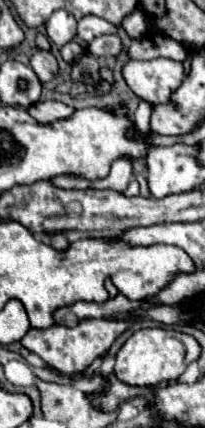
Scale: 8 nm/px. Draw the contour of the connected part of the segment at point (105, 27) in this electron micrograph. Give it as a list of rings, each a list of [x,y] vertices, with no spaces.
[[[85,16],[79,20],[77,32],[79,32],[79,38],[85,40],[85,44],[89,44],[93,38],[97,38],[101,34],[115,34],[117,26],[111,22],[105,22],[99,16]]]

